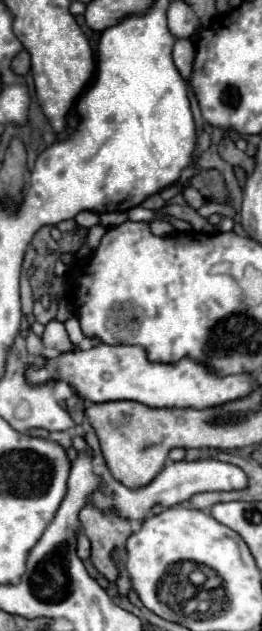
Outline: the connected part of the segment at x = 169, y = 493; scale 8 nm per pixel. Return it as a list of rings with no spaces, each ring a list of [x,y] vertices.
[[[180,460],[180,462],[172,462],[150,484],[140,486],[140,488],[126,488],[124,484],[114,480],[108,472],[104,472],[102,478],[106,480],[106,490],[92,494],[94,504],[100,510],[108,510],[108,508],[114,506],[122,518],[130,518],[130,520],[144,520],[144,514],[154,504],[162,504],[164,508],[170,508],[170,506],[186,502],[190,496],[200,494],[200,492],[244,490],[246,488],[246,474],[238,466],[218,462],[218,460],[194,460],[194,462]]]

